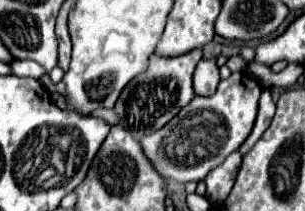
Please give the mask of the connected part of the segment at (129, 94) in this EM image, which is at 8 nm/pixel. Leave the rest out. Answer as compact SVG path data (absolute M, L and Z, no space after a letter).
M195 48L191 52L185 52L181 56L171 56L171 58L163 58L153 54L149 60L149 68L145 72L141 72L139 76L135 76L121 92L117 104L115 104L115 112L119 116L119 124L135 138L141 140L143 136L149 136L157 130L161 130L173 116L177 116L177 112L187 106L195 92L193 92L193 72L197 62L203 58L203 48Z

